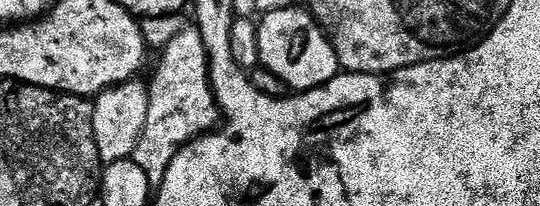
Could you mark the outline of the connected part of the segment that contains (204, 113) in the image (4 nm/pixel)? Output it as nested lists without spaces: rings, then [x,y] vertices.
[[[146,16],[139,21],[143,40],[149,49],[164,48],[153,80],[149,83],[146,126],[132,155],[136,164],[146,170],[152,189],[159,189],[165,180],[170,162],[185,144],[213,131],[220,120],[219,104],[208,79],[208,51],[202,42],[200,29],[186,26],[186,16]]]

